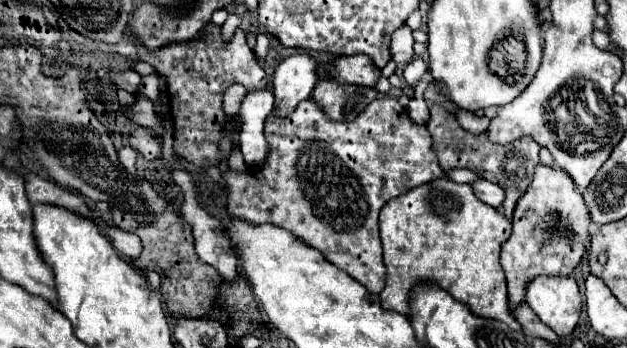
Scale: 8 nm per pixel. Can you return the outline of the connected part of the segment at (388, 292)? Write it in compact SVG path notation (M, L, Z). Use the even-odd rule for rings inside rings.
M441 177L391 199L379 213L387 279L379 293L383 309L409 313L407 291L425 279L437 281L457 301L467 303L473 313L507 323L521 331L507 307L507 283L499 265L501 243L511 235L511 221L495 207L485 205L467 183Z

